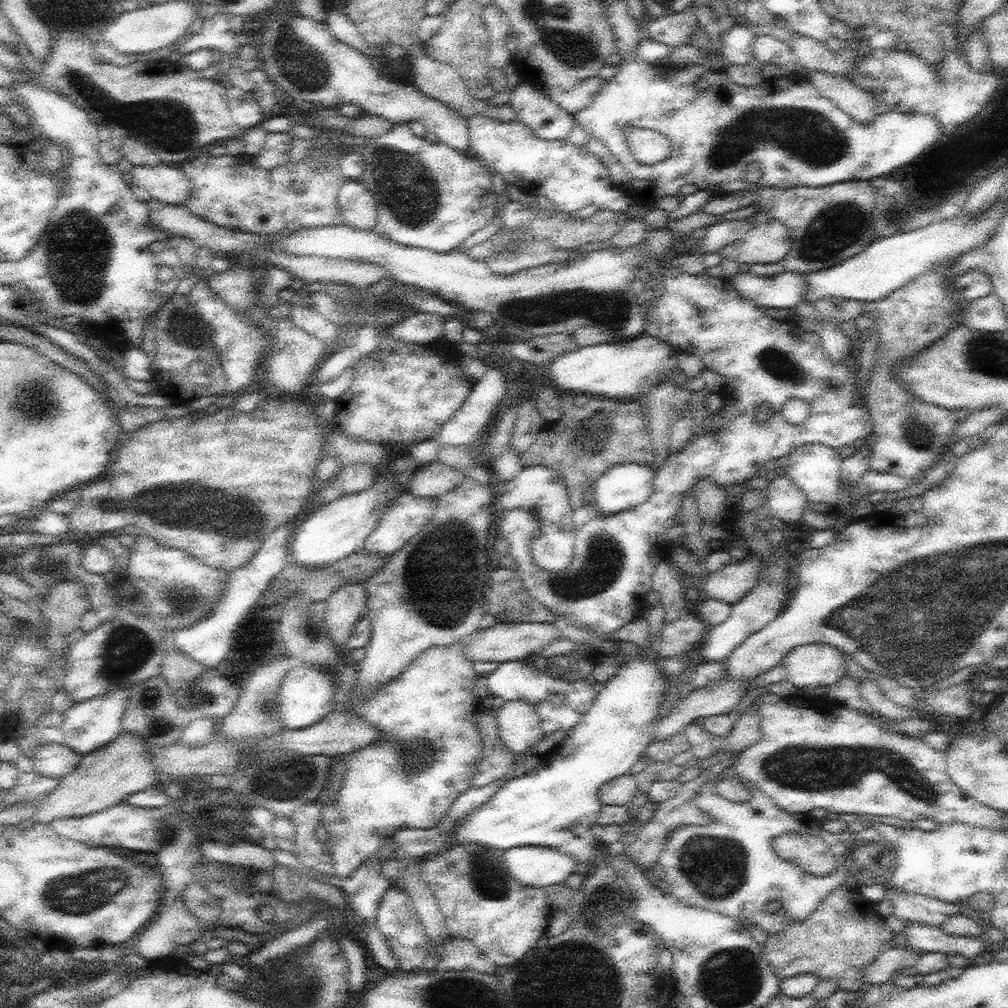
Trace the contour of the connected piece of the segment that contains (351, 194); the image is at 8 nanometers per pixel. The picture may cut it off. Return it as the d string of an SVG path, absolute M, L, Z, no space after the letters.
M347 179L339 190L338 203L345 224L363 232L374 229L378 219L376 202L363 180Z

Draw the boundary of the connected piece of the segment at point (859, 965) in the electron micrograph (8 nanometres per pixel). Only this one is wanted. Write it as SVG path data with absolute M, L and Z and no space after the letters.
M844 885L832 891L830 896L824 899L816 911L812 912L812 915L804 921L788 919L784 931L780 931L780 934L768 935L768 939L763 944L763 953L780 980L813 973L818 976L820 981L836 978L840 989L844 989L846 992L856 992L861 986L864 986L863 971L870 966L872 960L876 960L876 956L880 956L880 953L886 952L892 947L894 934L892 928L886 924L886 919L878 913L877 903L867 900L862 895L860 886L850 888L848 885Z

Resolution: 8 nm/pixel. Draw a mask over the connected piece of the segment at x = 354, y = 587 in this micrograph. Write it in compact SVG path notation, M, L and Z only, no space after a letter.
M365 582L342 584L326 601L324 624L328 636L339 649L345 650L356 623L368 613L367 602Z

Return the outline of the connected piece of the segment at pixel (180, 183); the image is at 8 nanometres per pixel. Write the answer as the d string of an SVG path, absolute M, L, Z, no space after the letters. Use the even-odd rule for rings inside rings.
M168 163L154 167L126 165L133 176L134 184L144 188L151 198L168 205L185 205L192 193L190 178L182 168L172 168Z

